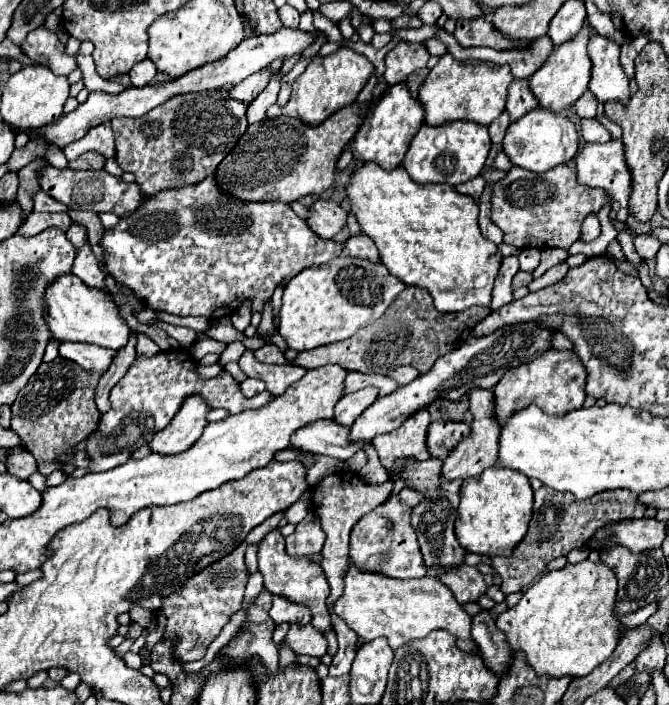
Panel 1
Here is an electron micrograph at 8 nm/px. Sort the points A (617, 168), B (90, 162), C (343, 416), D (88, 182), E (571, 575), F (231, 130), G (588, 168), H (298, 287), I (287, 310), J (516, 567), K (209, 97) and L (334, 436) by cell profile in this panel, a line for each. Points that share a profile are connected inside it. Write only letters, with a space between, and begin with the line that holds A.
A G
B
C
D
E
F K
H I
J
L

